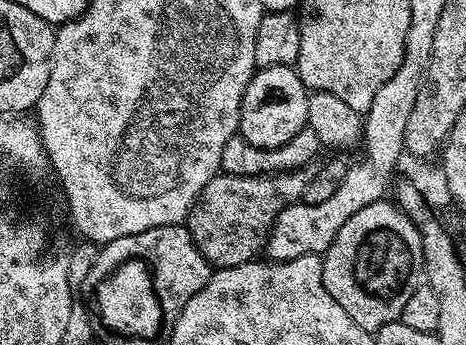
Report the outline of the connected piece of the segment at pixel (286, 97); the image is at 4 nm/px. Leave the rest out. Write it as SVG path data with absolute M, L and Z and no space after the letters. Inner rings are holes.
M291 65L257 69L243 91L241 118L237 124L239 136L247 139L251 147L283 147L301 129L309 124L307 103L310 90L306 89L296 68Z

